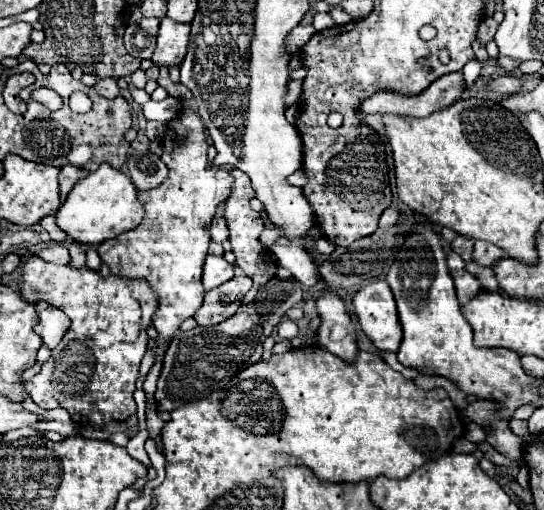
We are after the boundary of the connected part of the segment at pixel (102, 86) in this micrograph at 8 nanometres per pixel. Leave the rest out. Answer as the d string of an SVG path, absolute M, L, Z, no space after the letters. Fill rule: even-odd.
M100 79L100 81L94 85L94 89L96 89L96 93L100 93L100 95L104 95L104 97L108 97L108 99L114 99L114 97L120 95L120 89L118 89L118 85L116 85L116 79Z

